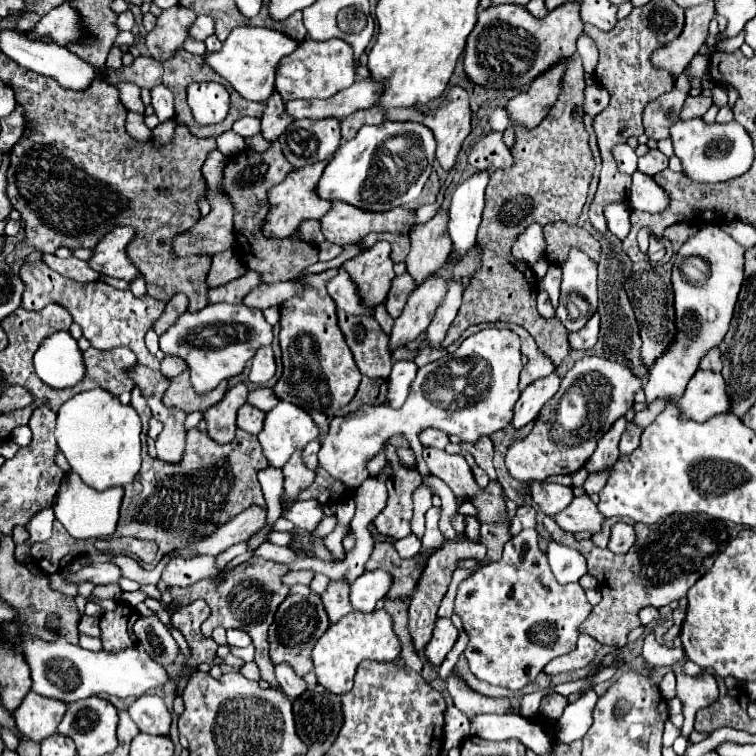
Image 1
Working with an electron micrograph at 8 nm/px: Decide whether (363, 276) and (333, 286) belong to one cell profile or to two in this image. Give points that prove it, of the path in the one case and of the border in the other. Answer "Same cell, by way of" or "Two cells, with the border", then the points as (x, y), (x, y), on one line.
Two cells, with the border (342, 267), (349, 274), (352, 282), (355, 283), (357, 291), (359, 291), (361, 303), (372, 308)

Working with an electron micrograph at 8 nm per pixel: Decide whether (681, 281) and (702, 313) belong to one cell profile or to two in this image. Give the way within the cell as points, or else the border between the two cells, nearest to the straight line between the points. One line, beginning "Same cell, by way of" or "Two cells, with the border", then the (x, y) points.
Same cell, by way of (693, 297)

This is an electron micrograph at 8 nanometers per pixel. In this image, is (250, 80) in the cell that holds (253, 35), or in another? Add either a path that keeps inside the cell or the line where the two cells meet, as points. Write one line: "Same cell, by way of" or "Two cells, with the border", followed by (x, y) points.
Same cell, by way of (257, 58)

